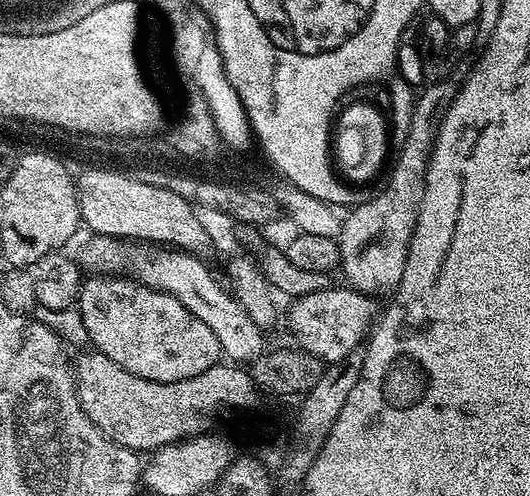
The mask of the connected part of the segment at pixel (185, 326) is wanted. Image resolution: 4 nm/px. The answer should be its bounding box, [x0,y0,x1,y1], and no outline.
[76,277,220,383]

